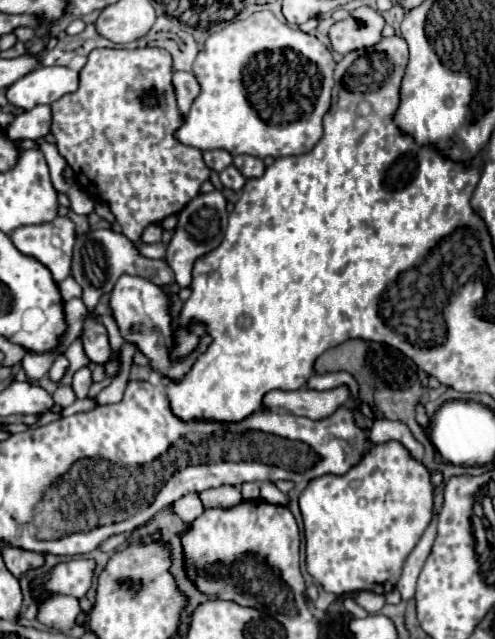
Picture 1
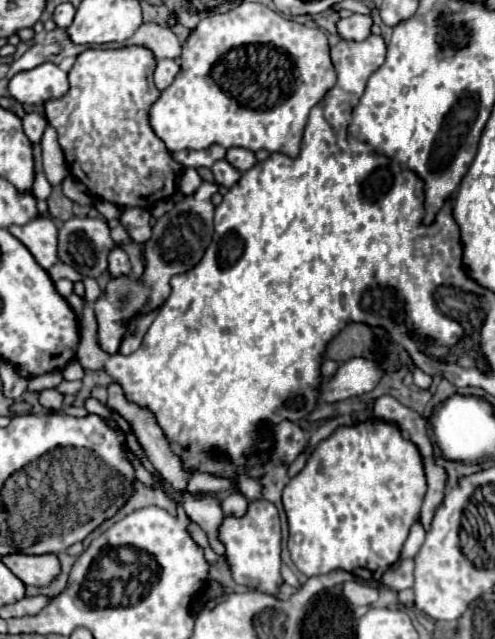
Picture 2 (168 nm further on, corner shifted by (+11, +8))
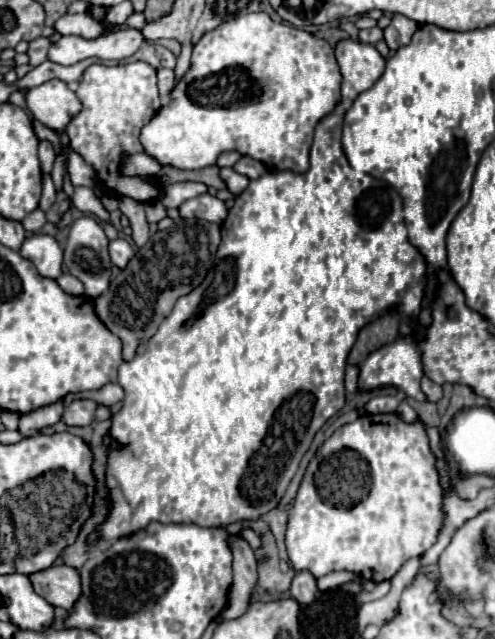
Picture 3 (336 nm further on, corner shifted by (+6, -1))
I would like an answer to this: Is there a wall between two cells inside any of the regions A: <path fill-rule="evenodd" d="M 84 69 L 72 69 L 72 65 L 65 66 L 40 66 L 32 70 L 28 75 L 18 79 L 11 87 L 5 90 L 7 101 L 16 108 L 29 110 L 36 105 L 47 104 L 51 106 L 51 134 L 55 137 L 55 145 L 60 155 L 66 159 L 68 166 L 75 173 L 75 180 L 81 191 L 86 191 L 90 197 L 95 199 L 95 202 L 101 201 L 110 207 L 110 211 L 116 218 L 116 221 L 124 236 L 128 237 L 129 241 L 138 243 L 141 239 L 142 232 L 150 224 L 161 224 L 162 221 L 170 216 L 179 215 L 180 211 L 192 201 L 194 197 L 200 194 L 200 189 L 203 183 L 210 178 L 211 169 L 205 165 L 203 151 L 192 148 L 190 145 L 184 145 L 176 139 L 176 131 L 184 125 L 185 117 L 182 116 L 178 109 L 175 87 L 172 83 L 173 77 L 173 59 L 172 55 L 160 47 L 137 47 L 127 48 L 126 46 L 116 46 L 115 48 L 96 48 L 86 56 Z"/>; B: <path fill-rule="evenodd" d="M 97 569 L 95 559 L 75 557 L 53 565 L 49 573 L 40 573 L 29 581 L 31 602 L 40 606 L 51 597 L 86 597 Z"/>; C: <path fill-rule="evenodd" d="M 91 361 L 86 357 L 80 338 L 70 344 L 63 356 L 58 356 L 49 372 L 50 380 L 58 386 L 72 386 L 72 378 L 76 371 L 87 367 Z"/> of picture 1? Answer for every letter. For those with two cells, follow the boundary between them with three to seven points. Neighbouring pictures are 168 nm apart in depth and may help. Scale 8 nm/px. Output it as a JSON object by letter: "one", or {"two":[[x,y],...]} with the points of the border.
{"A":{"two":[[78,69],[77,88],[72,92],[63,94],[51,105]]},"B":"one","C":{"two":[[63,356],[66,357],[68,365],[57,382]]}}

